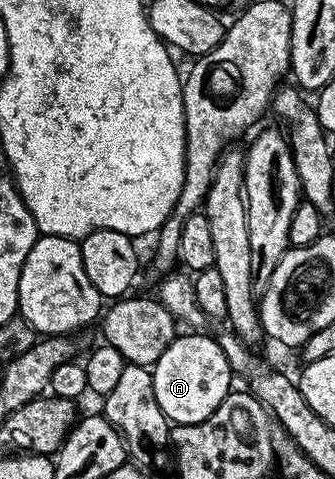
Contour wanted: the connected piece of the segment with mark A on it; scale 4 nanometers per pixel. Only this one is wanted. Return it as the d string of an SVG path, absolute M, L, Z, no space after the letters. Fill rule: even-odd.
M207 332L180 333L165 352L161 352L161 360L157 360L151 375L153 376L153 392L157 392L157 404L161 404L161 412L165 412L168 423L176 426L192 426L201 424L227 399L233 389L233 375L229 368L229 360L225 360L225 352L221 352L221 344Z

